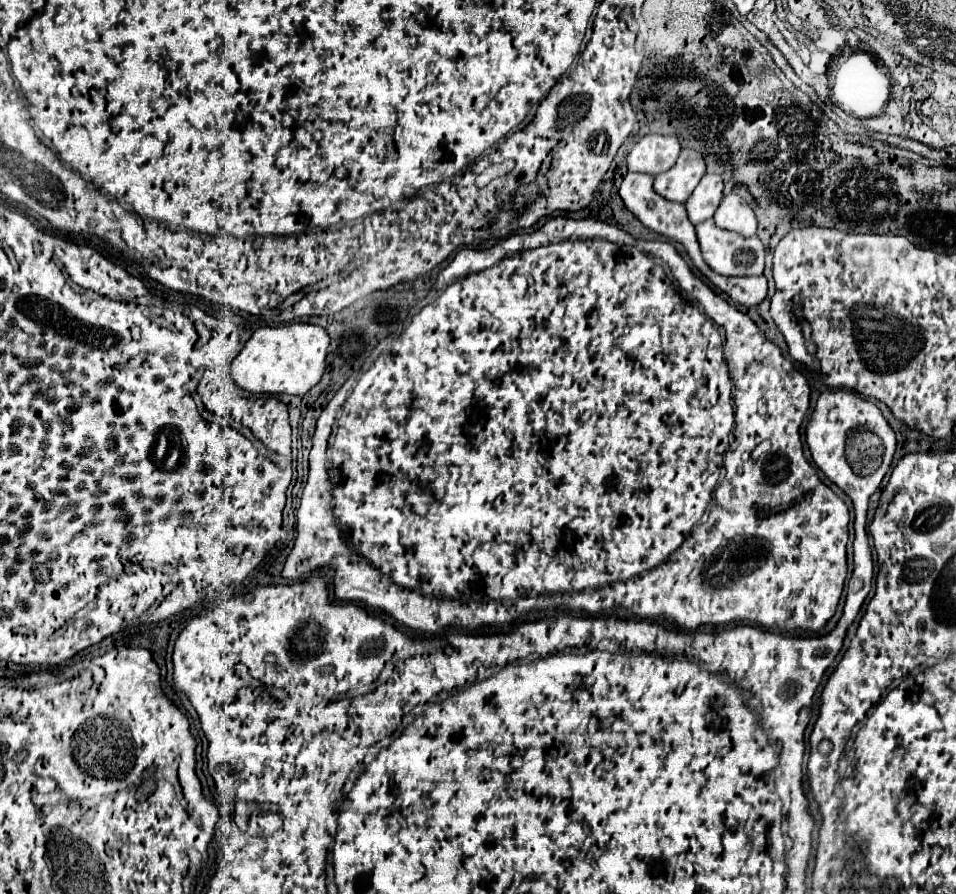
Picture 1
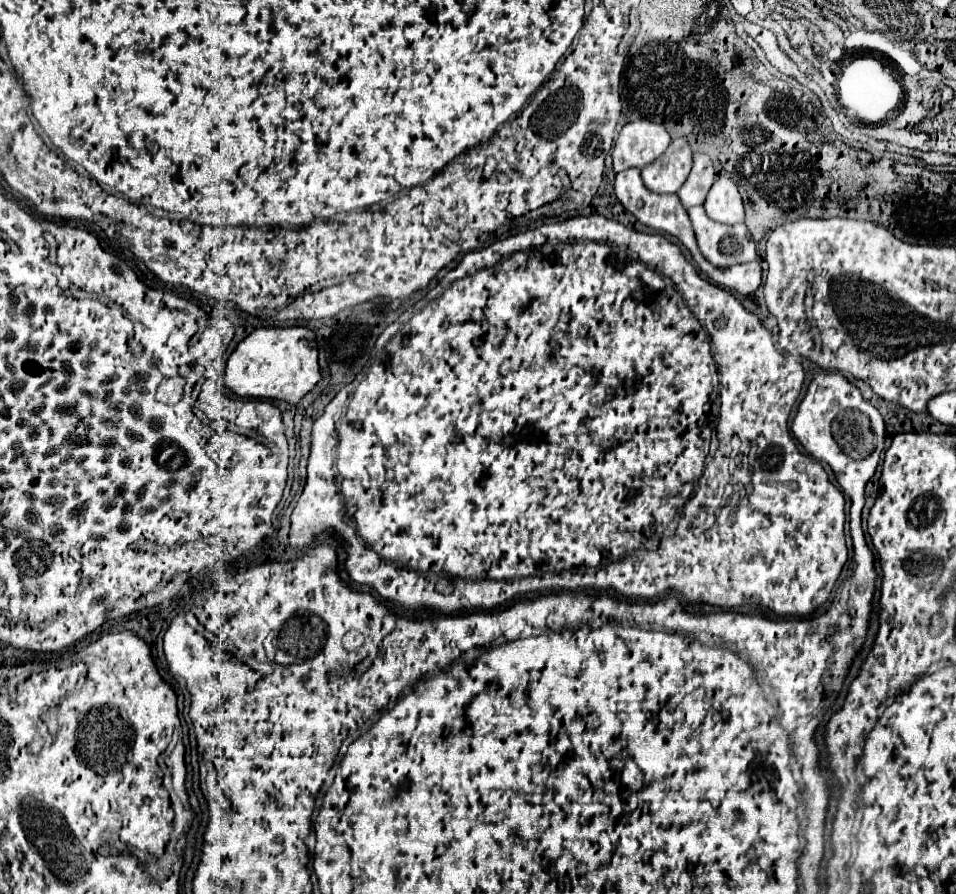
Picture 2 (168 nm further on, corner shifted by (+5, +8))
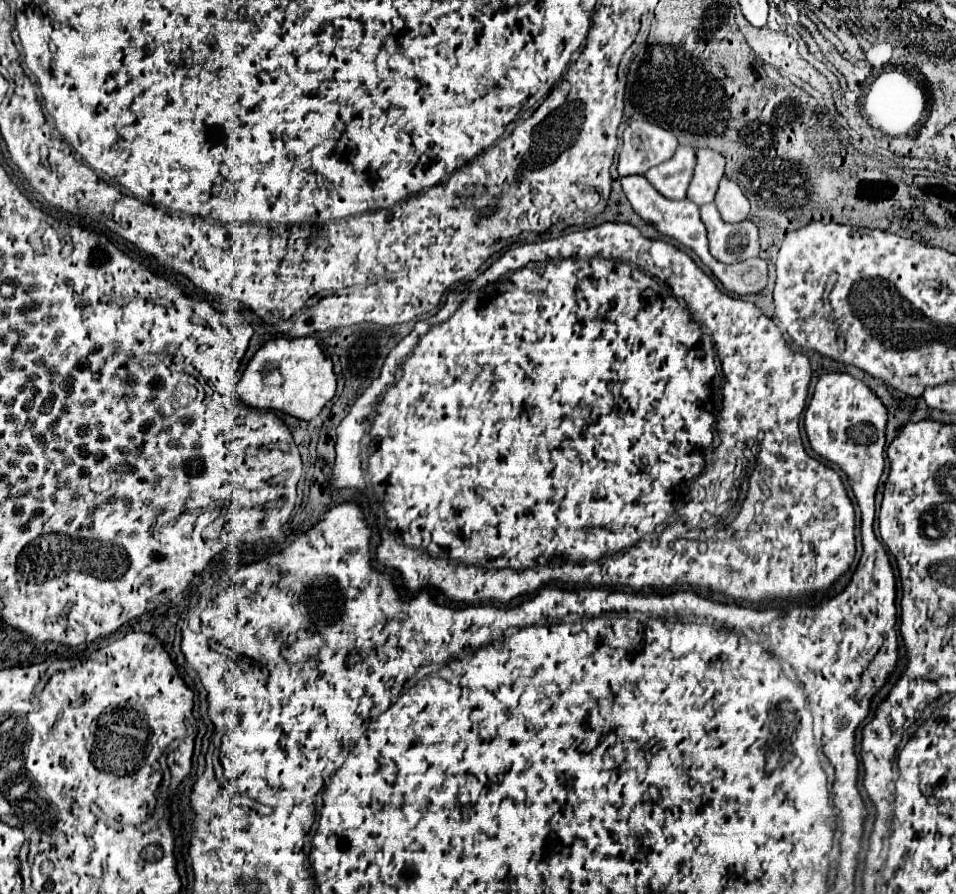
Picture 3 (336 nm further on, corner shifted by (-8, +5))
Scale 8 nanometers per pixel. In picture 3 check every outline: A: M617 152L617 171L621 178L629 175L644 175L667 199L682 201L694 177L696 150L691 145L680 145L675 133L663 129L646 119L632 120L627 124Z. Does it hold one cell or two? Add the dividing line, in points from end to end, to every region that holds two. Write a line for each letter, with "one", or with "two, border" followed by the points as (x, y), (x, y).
A: two, border (680, 145), (669, 158), (651, 166), (644, 174)

